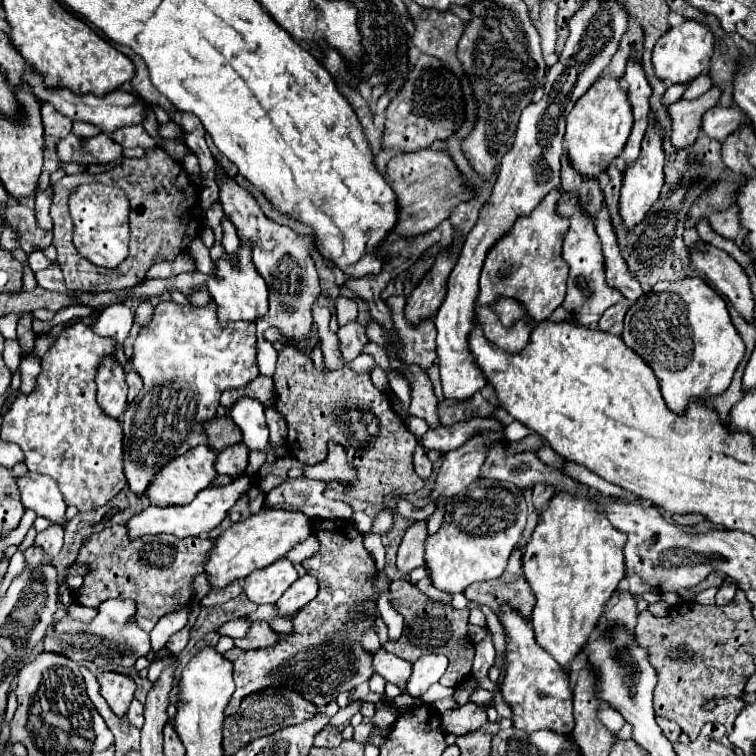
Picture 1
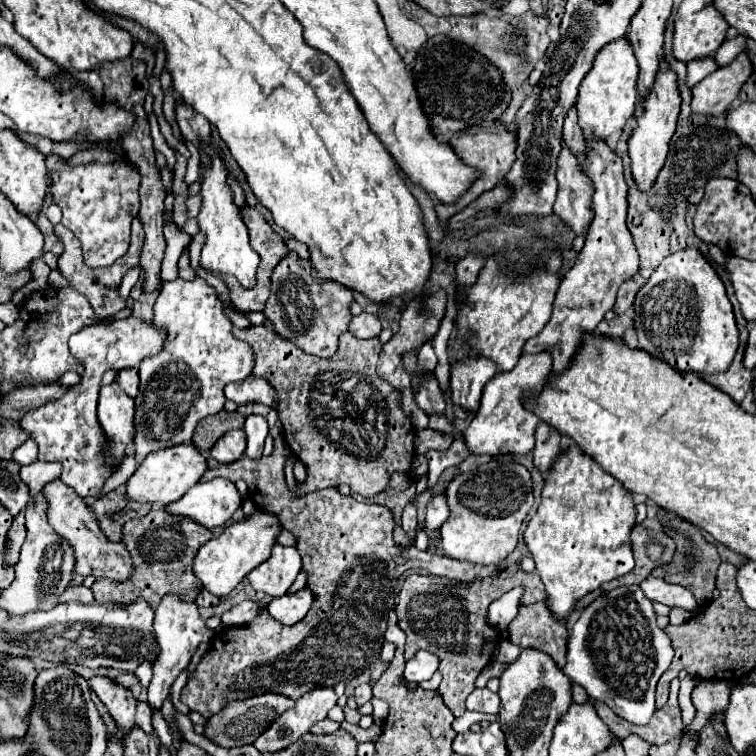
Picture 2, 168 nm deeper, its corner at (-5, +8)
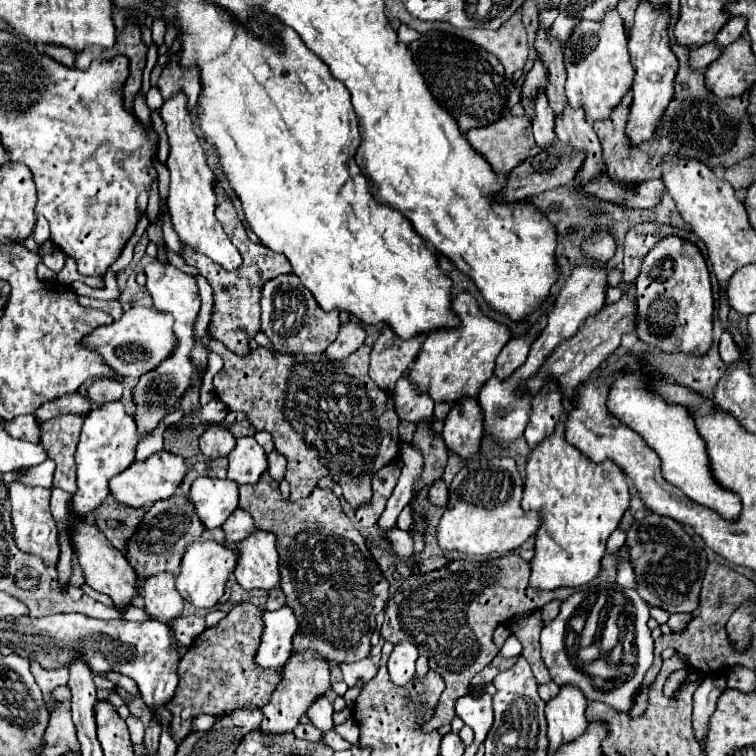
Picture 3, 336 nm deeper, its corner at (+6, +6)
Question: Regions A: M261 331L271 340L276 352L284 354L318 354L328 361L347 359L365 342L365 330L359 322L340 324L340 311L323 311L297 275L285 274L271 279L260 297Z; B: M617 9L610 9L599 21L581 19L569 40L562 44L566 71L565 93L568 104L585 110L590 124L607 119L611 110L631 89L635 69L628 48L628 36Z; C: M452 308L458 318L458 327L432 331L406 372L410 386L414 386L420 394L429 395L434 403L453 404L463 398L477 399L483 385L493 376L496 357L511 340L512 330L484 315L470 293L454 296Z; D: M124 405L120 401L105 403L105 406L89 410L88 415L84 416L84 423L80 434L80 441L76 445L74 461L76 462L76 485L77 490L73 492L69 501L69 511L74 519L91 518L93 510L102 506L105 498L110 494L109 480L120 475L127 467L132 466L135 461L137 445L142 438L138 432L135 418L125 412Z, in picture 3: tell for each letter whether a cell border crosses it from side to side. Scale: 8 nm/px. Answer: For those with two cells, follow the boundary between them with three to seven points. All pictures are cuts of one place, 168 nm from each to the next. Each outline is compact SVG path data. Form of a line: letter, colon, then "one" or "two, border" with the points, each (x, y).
A: two, border (340, 324), (336, 337), (324, 349), (323, 355)
B: one
C: one
D: one

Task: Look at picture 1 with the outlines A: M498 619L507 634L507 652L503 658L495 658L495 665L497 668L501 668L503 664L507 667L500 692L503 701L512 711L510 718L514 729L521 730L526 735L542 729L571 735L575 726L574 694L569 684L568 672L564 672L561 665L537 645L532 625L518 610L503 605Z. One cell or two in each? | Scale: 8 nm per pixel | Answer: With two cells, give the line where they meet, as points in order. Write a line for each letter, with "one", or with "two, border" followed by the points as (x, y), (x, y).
A: one

